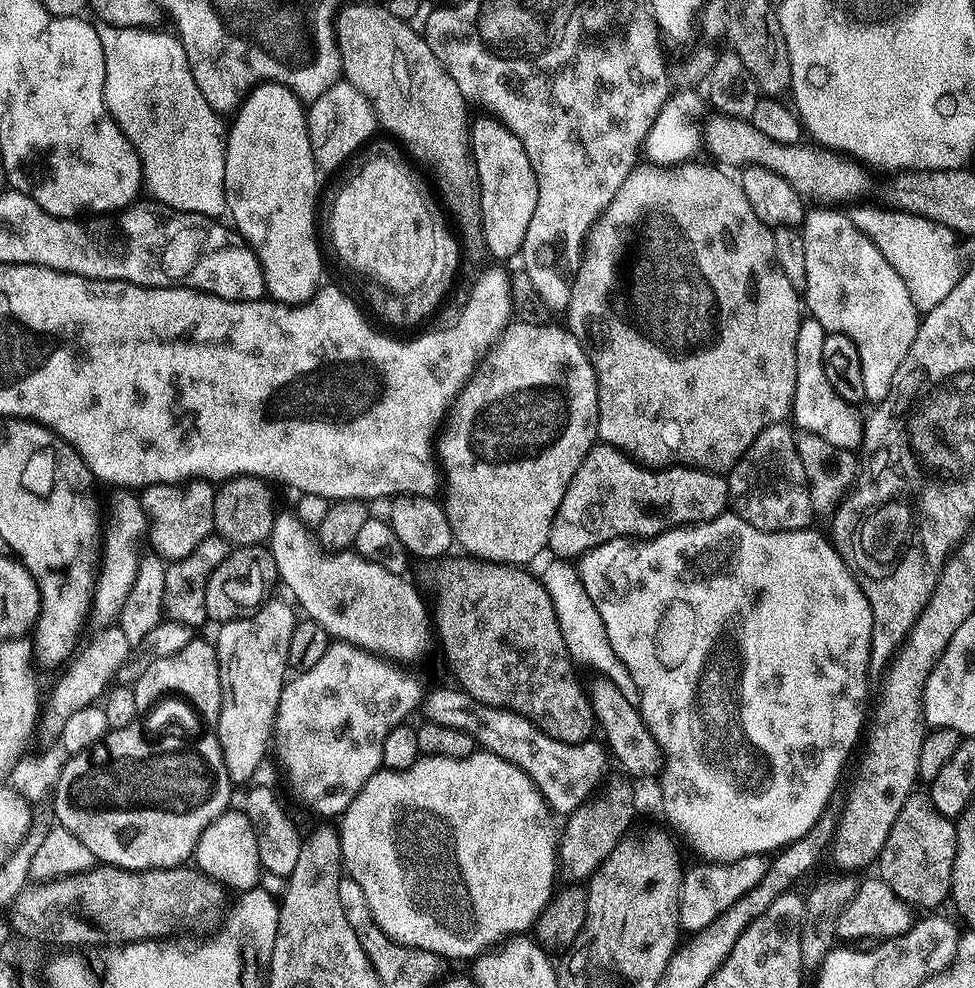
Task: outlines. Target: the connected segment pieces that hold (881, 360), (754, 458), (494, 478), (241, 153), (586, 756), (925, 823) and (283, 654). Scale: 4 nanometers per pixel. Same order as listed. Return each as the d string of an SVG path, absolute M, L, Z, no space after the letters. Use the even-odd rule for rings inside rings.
M816 206L805 211L802 242L806 246L806 266L802 270L802 300L811 319L822 322L825 333L837 332L850 338L862 360L862 386L868 402L886 398L890 382L914 334L918 334L922 316L910 298L906 282L886 262L874 242L858 226L851 215L836 206Z
M787 423L771 424L746 450L743 458L727 473L731 511L750 526L767 532L785 532L807 528L813 522L806 470L796 450L796 439Z
M511 323L505 329L503 336L496 341L491 352L483 361L482 367L468 382L467 388L460 393L454 411L447 419L446 429L441 444L438 444L438 458L442 463L446 480L452 483L456 493L446 501L446 511L452 523L455 543L469 552L469 557L479 558L490 564L510 564L513 566L528 566L528 563L548 548L550 526L554 522L554 514L558 514L558 506L562 506L562 494L566 486L570 486L570 478L578 474L578 466L582 466L582 458L597 443L596 423L598 422L598 384L596 371L586 354L586 350L569 332L567 327L555 328L552 324L516 324Z
M261 82L245 96L231 120L224 146L227 215L232 215L231 223L236 231L256 251L260 265L264 267L267 295L281 304L305 304L322 287L320 275L324 272L320 244L316 241L318 169L314 162L314 150L310 146L305 105L283 82Z
M466 691L460 696L458 730L466 730L466 734L474 737L483 751L492 752L498 758L521 768L532 779L549 809L557 817L567 818L576 809L584 807L593 799L592 791L600 783L605 783L604 775L610 765L610 753L599 739L589 738L577 744L558 742L558 738L550 738L550 734L543 732L536 723L527 720L522 714L478 702Z
M913 794L906 798L894 826L890 826L890 838L878 857L879 879L894 890L894 894L913 909L936 910L949 899L952 891L952 871L956 853L956 825L953 817L944 816L934 806L931 795Z
M276 599L265 600L252 616L219 625L220 633L214 636L222 686L222 706L214 734L222 748L228 777L236 786L247 785L264 760L268 735L273 735L278 702L290 672L288 655L298 612L287 599Z

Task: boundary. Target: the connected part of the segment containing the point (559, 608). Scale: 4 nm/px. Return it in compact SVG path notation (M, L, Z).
M556 558L544 568L542 583L546 594L550 594L550 602L554 602L554 614L558 618L558 626L562 630L562 638L566 642L569 654L577 665L585 664L588 668L593 668L596 672L608 676L607 683L628 700L635 701L638 693L634 682L630 678L628 671L622 666L620 659L614 654L610 642L604 635L606 626L602 626L602 618L590 602L590 594L586 594L586 586L582 586L579 571L572 568L565 559Z

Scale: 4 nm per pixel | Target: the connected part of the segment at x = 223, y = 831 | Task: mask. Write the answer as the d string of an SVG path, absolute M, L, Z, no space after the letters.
M242 810L223 812L202 834L196 843L194 864L205 877L217 880L228 888L236 888L237 893L245 892L247 888L257 887L261 883L262 869L258 858L258 842L256 831L248 820L248 815Z

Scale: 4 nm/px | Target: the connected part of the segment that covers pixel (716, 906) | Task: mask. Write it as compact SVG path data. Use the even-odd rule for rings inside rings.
M764 856L738 858L733 864L700 862L697 868L692 868L689 872L687 869L680 882L679 927L683 931L685 928L688 934L695 934L700 929L707 928L723 912L730 910L730 906L734 906L734 902L738 902L738 898L742 898L746 890L754 890L754 886L762 882L767 869L768 860Z

